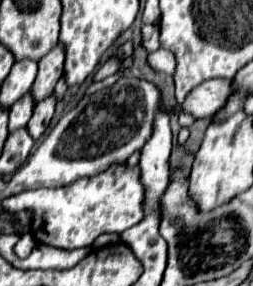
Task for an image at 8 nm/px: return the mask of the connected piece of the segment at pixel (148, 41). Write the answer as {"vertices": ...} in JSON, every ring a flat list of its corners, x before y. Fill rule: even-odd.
{"vertices":[[142,25,142,47,152,53,160,47,158,43,158,27,156,25]]}

